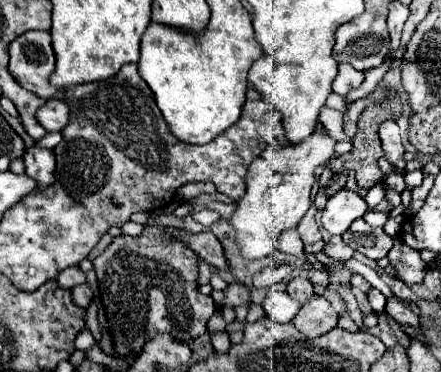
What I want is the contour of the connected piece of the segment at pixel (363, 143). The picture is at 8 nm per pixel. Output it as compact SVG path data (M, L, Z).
M393 91L385 101L373 103L363 109L357 121L357 133L353 137L353 149L349 151L347 167L355 169L355 179L359 189L371 189L381 179L383 173L377 167L377 161L383 157L381 139L379 139L379 125L387 119L395 121L403 113L403 105L399 93Z

